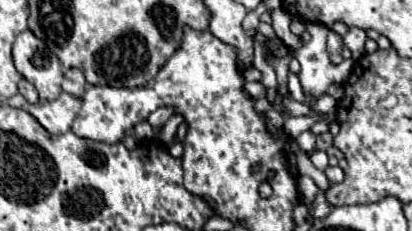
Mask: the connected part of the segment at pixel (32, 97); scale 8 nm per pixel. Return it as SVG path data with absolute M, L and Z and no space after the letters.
M22 79L22 81L18 83L18 91L20 91L20 95L24 95L24 99L26 99L28 103L38 103L38 91L36 91L36 87L34 87L30 81Z

